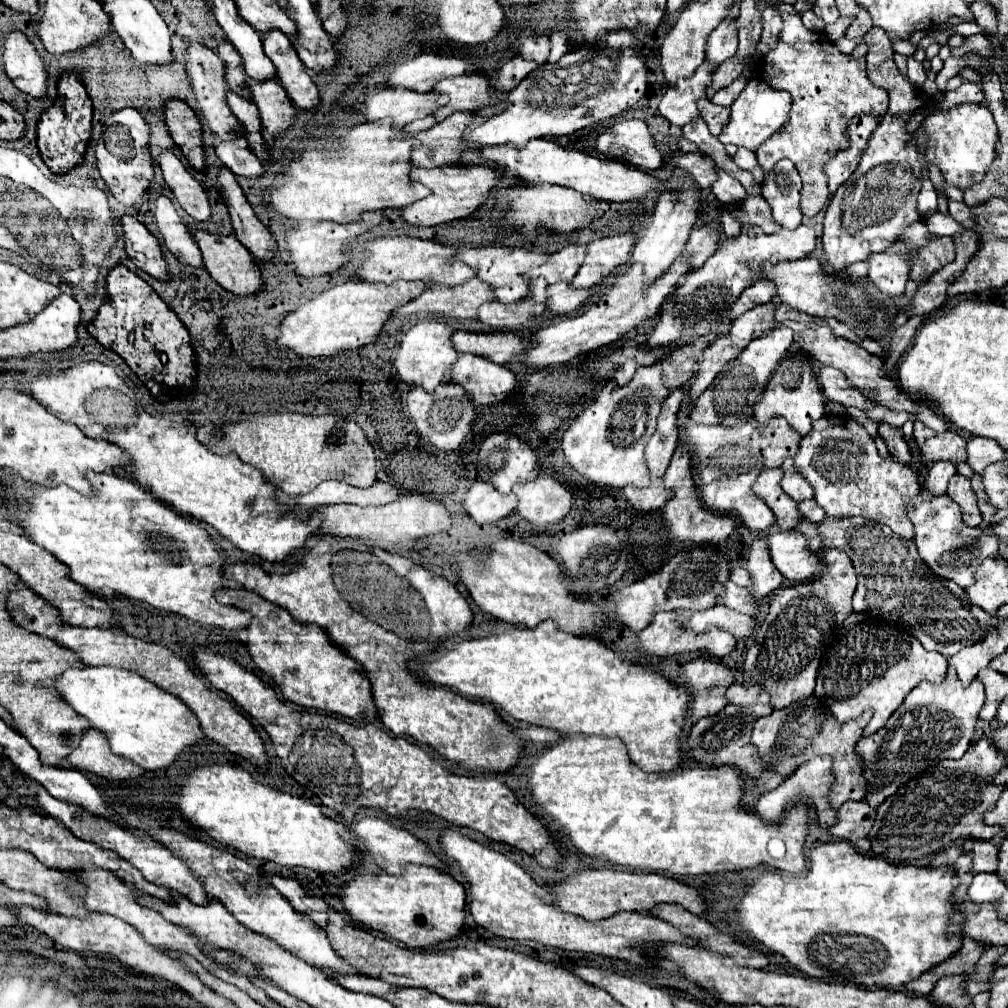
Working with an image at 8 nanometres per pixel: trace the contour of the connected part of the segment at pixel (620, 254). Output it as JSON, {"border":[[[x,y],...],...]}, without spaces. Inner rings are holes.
{"border":[[[614,234],[590,242],[586,246],[586,260],[580,266],[576,278],[572,278],[574,288],[590,288],[594,284],[600,284],[600,280],[612,274],[616,266],[628,262],[632,246],[634,234]]]}

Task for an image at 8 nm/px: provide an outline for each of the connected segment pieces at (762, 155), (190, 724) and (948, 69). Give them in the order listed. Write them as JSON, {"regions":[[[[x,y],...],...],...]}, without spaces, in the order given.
{"regions":[[[[782,12],[782,32],[780,38],[776,42],[776,46],[772,50],[768,50],[762,56],[760,62],[760,78],[770,84],[776,90],[786,90],[792,96],[792,110],[790,110],[790,118],[784,124],[782,130],[778,130],[774,136],[770,136],[768,142],[764,142],[758,150],[756,150],[756,158],[760,162],[760,168],[764,170],[764,176],[768,172],[772,172],[772,168],[776,166],[776,162],[780,158],[788,158],[794,162],[800,178],[802,178],[802,202],[800,202],[800,210],[804,216],[816,216],[826,205],[830,197],[827,187],[827,177],[824,174],[824,162],[832,160],[832,156],[836,156],[838,150],[844,150],[848,146],[848,134],[846,134],[846,126],[854,116],[860,114],[872,114],[872,116],[884,116],[888,110],[888,92],[884,88],[874,86],[868,78],[866,78],[866,58],[854,58],[850,54],[840,52],[826,36],[822,36],[822,32],[814,32],[808,30],[798,14],[790,14],[790,12]]],[[[68,668],[54,680],[56,694],[90,722],[90,728],[100,730],[110,750],[144,770],[166,768],[188,746],[206,736],[200,730],[196,716],[180,698],[156,688],[130,670],[120,668]]],[[[948,58],[946,62],[944,62],[944,68],[942,68],[942,72],[936,76],[936,84],[940,86],[940,88],[944,88],[946,86],[946,80],[948,78],[952,78],[952,76],[956,76],[958,74],[958,70],[962,70],[962,68],[966,68],[968,66],[968,62],[966,62],[966,58]]]]}

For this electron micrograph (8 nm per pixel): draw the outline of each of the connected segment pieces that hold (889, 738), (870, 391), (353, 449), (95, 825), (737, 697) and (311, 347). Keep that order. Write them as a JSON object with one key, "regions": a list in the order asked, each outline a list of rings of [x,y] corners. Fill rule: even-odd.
{"regions":[[[[948,672],[942,684],[932,684],[926,680],[920,682],[906,696],[906,700],[902,702],[898,712],[894,716],[890,716],[890,720],[884,728],[874,732],[874,736],[862,738],[856,744],[856,754],[860,756],[860,760],[864,764],[864,780],[866,780],[866,796],[862,798],[862,802],[868,802],[872,808],[878,808],[888,796],[896,794],[896,790],[904,782],[910,782],[914,778],[914,774],[920,776],[922,772],[926,772],[930,766],[938,764],[940,760],[962,758],[970,746],[982,704],[984,704],[984,686],[978,680],[974,680],[968,688],[964,688],[960,684],[960,680],[954,676],[954,672]]],[[[784,320],[784,322],[776,322],[772,328],[768,330],[760,330],[760,332],[754,332],[754,340],[756,338],[762,338],[764,334],[772,332],[774,328],[780,328],[780,326],[790,326],[794,330],[794,342],[812,358],[816,358],[818,362],[822,364],[828,364],[828,366],[834,366],[838,370],[844,372],[844,376],[848,378],[848,384],[852,384],[852,388],[864,392],[864,396],[876,396],[880,404],[892,408],[892,410],[906,410],[910,414],[914,414],[918,410],[916,406],[916,400],[908,394],[904,394],[902,390],[898,390],[890,378],[886,374],[882,374],[882,358],[870,354],[868,350],[856,346],[854,342],[846,340],[846,338],[836,338],[832,334],[832,330],[828,326],[816,326],[816,324],[802,324],[802,322],[792,322],[792,320]]],[[[292,412],[260,414],[240,424],[202,424],[202,442],[214,454],[238,454],[244,464],[260,470],[276,488],[288,494],[304,494],[324,480],[340,480],[368,488],[376,482],[374,448],[362,428],[342,416],[311,416]]],[[[30,782],[30,784],[32,784],[32,792],[36,794],[36,800],[40,802],[40,808],[42,808],[48,816],[52,816],[52,818],[60,820],[62,824],[66,824],[66,828],[68,828],[76,838],[94,842],[94,844],[98,844],[100,848],[106,848],[106,850],[116,852],[120,858],[128,860],[134,868],[138,868],[138,870],[144,874],[144,878],[146,878],[148,882],[154,882],[154,884],[164,886],[164,888],[168,888],[168,890],[174,890],[174,892],[186,896],[188,900],[192,900],[194,904],[208,904],[208,900],[212,900],[212,898],[206,894],[202,880],[188,868],[188,864],[186,864],[184,860],[178,860],[178,856],[172,854],[172,852],[170,852],[168,848],[164,848],[162,844],[154,842],[154,840],[148,838],[146,834],[134,834],[134,832],[130,832],[130,830],[126,830],[126,828],[122,828],[122,826],[118,826],[118,824],[112,824],[112,822],[108,822],[108,820],[104,820],[104,818],[100,818],[100,816],[94,816],[94,814],[86,812],[86,810],[80,808],[80,806],[74,806],[74,804],[68,804],[68,802],[62,802],[62,800],[56,800],[56,798],[52,798],[52,796],[50,796],[40,784],[36,784],[36,782]]],[[[734,682],[728,690],[726,690],[726,700],[736,704],[738,708],[744,708],[744,712],[748,712],[754,718],[762,718],[766,714],[770,714],[768,704],[768,696],[764,692],[760,692],[760,686],[742,686],[738,682]]],[[[344,282],[322,294],[314,296],[310,302],[302,304],[298,310],[290,312],[278,326],[278,348],[292,350],[300,356],[332,356],[342,350],[360,348],[378,338],[380,328],[390,318],[392,310],[400,304],[416,298],[424,290],[426,282],[396,282],[396,284],[370,284],[370,282]]]]}

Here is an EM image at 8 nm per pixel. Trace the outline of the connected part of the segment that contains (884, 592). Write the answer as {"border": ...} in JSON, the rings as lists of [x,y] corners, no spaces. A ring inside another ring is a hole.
{"border":[[[830,518],[816,524],[824,548],[840,548],[854,562],[858,588],[854,594],[854,612],[884,616],[912,632],[926,650],[938,650],[946,658],[958,650],[980,642],[998,618],[970,604],[966,592],[950,580],[940,580],[920,560],[914,542],[896,536],[888,526],[864,518]]]}

